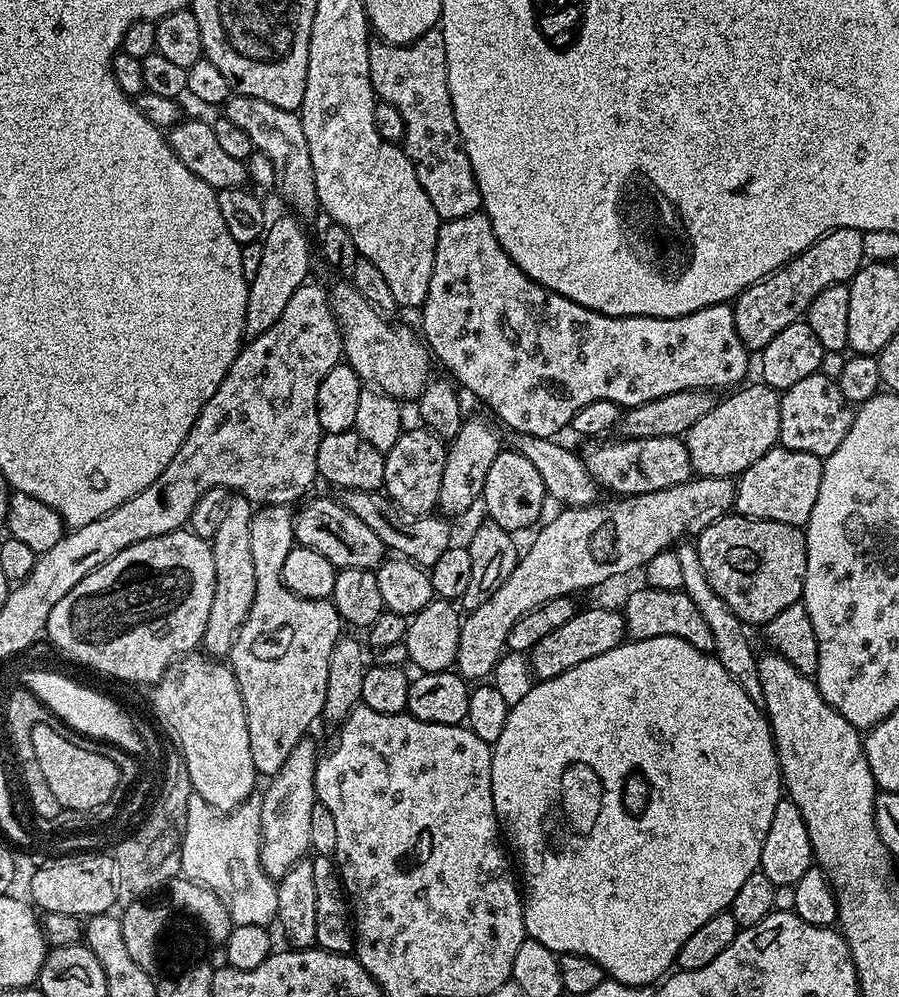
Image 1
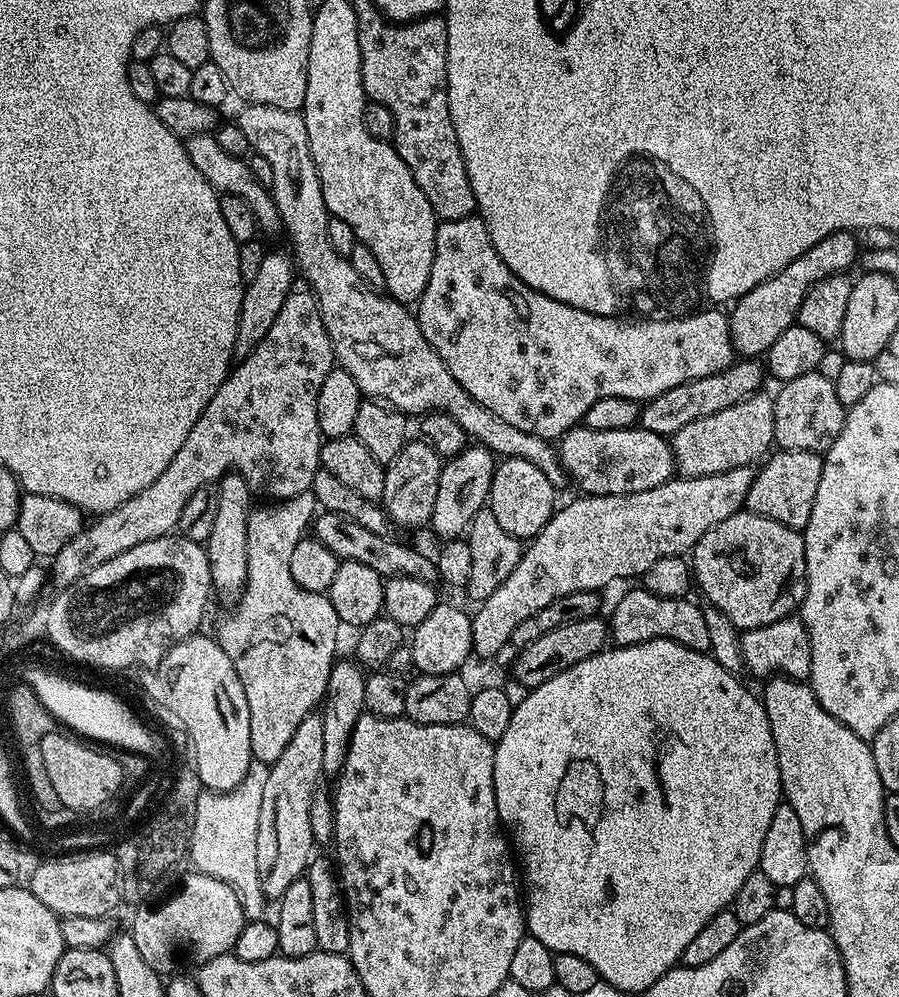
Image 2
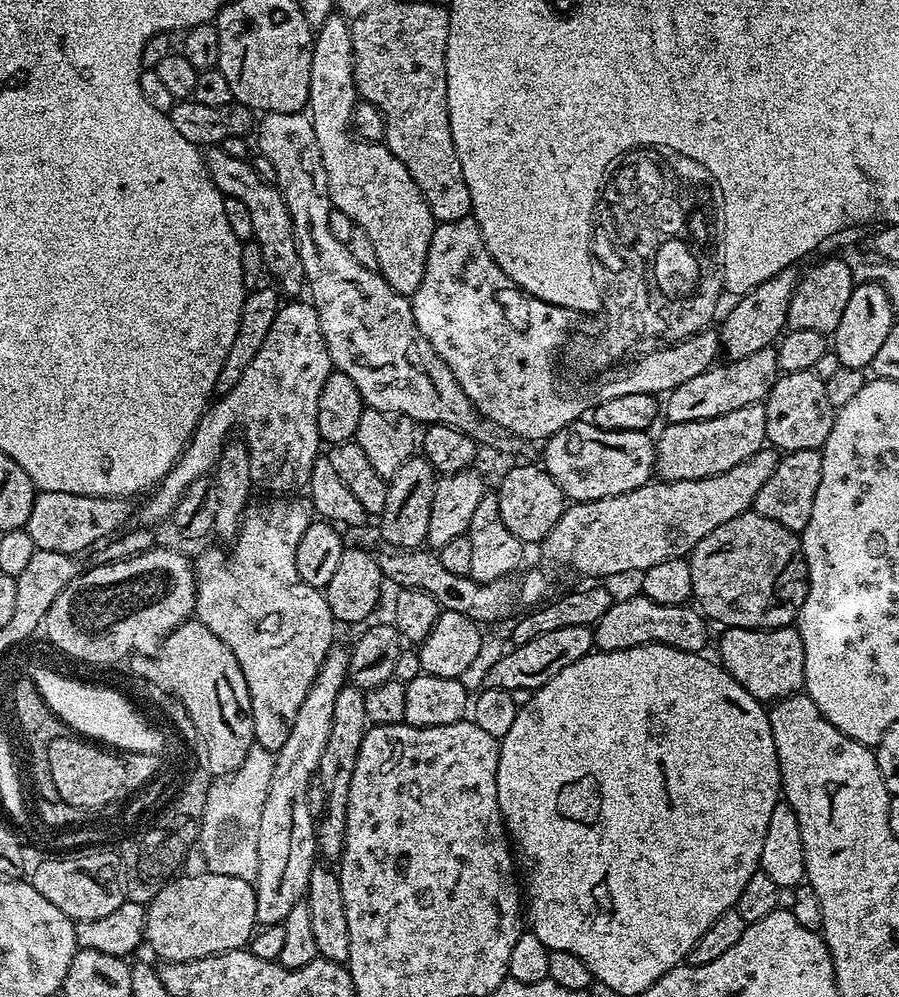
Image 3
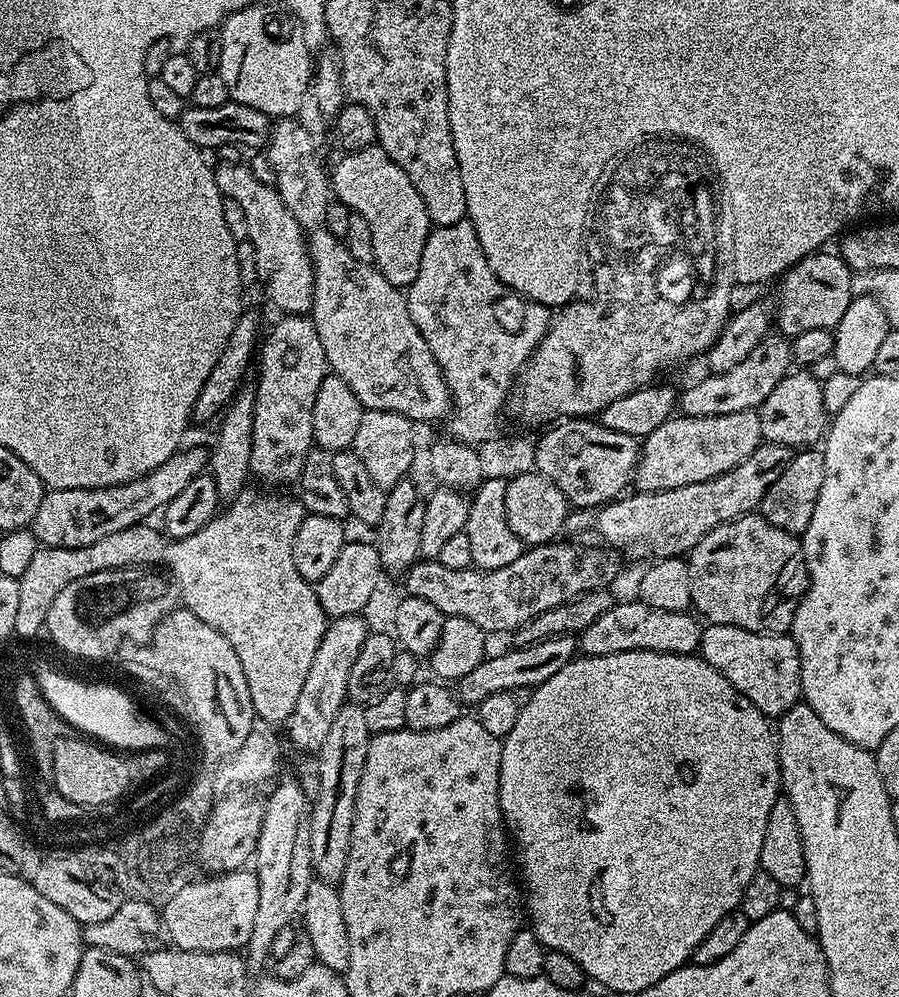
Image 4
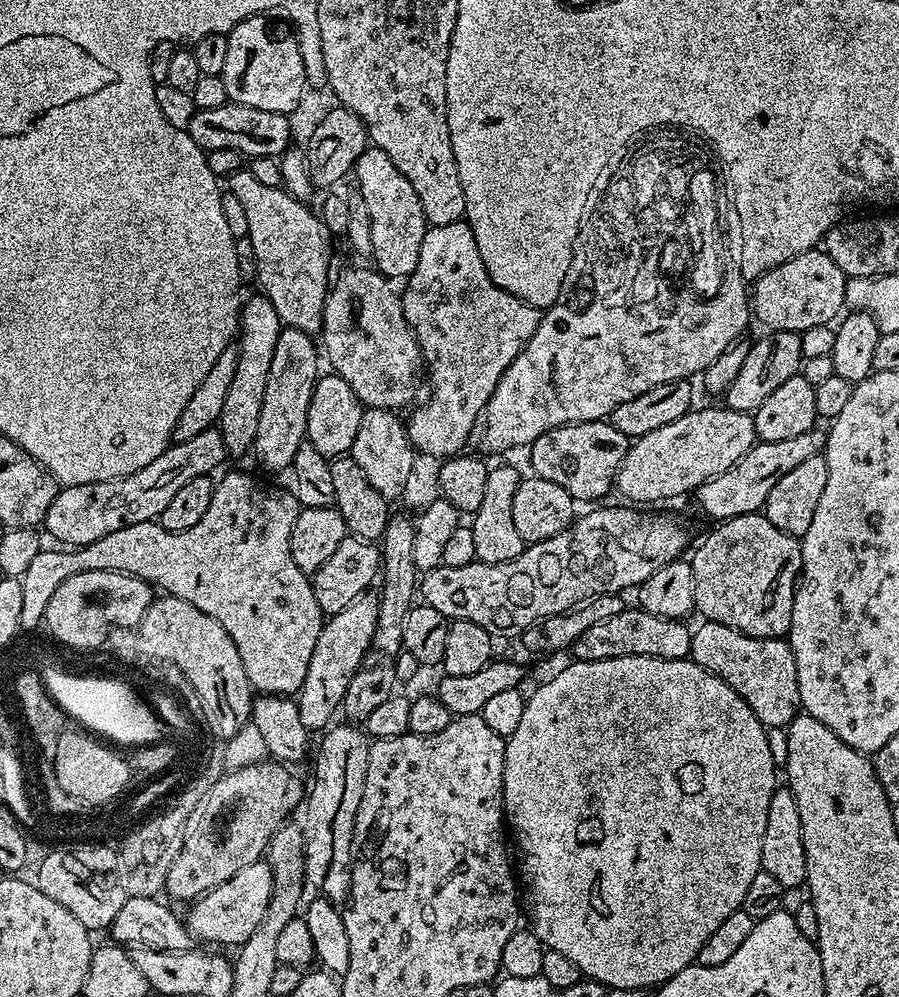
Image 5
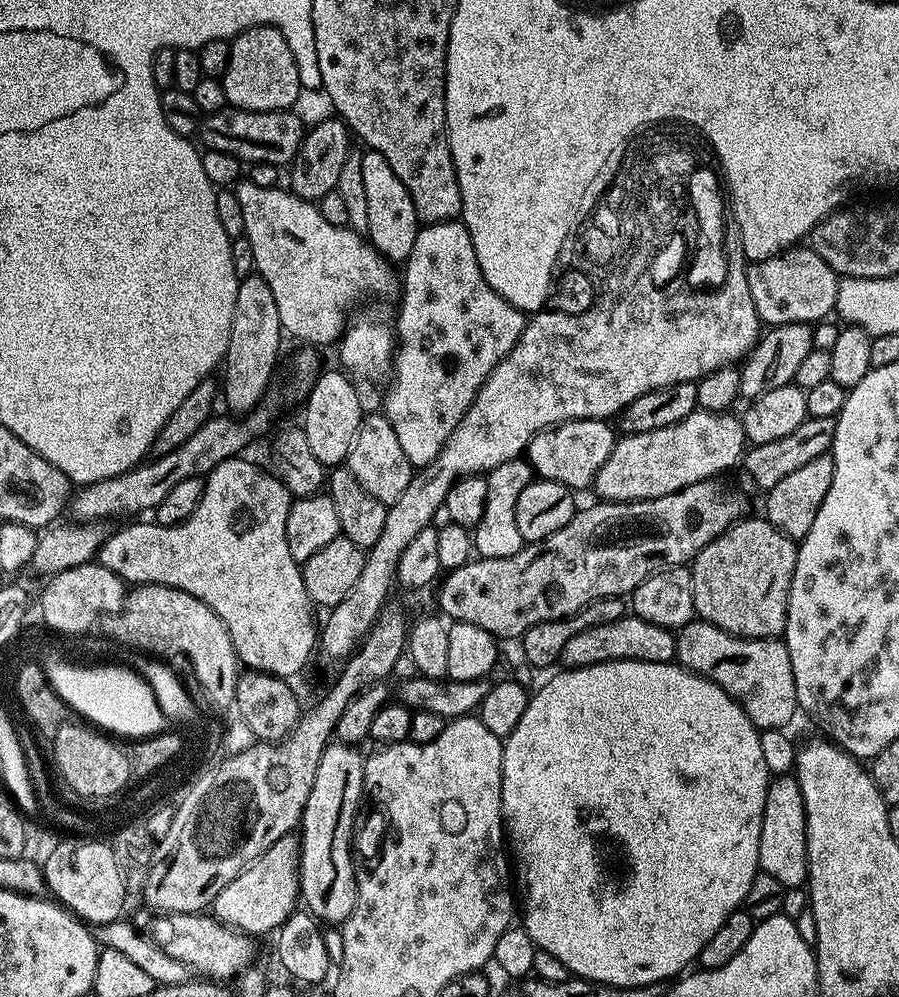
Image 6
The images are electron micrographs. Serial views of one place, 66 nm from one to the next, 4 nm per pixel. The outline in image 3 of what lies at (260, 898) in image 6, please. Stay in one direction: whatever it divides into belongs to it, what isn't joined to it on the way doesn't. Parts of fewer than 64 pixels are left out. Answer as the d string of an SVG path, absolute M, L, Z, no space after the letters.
M200 870L197 876L177 875L144 909L144 939L161 961L190 962L243 948L257 931L253 881Z

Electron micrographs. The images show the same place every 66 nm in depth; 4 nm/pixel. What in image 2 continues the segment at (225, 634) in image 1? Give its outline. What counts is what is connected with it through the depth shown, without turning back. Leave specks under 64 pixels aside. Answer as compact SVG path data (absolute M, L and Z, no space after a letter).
M234 471L220 477L216 493L218 511L214 517L214 527L210 529L210 538L206 541L210 578L217 597L220 595L224 600L235 602L244 593L248 582L248 516L254 507L254 493Z

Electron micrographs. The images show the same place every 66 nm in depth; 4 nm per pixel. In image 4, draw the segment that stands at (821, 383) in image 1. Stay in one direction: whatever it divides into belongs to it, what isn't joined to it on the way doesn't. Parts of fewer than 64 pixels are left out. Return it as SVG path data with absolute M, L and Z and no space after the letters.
M808 370L789 371L782 382L774 386L770 398L760 404L758 411L763 439L767 443L781 444L793 450L819 445L830 427L828 411L826 406L822 406L822 386Z

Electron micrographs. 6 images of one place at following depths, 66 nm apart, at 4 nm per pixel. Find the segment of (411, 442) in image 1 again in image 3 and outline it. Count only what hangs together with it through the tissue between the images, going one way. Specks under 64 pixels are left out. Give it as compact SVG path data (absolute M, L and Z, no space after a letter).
M414 454L409 460L402 462L398 474L390 477L386 490L386 506L378 517L380 536L387 547L407 550L419 548L427 541L430 530L430 502L434 502L434 486L437 479L437 472L420 454Z

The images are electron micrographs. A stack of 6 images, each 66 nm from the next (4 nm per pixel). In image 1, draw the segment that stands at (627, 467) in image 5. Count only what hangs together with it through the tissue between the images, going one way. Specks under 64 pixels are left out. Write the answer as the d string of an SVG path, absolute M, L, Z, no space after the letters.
M763 382L755 383L749 388L740 386L729 391L725 395L729 396L716 403L710 414L702 414L702 418L698 418L698 422L694 422L694 426L690 426L683 437L696 476L739 477L740 473L754 466L754 462L758 462L762 454L777 447L780 439L780 392Z

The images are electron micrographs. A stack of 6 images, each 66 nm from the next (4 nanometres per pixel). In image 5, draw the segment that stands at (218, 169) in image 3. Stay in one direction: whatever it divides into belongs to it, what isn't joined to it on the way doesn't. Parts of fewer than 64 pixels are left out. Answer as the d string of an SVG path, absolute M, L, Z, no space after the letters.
M246 170L228 176L226 183L227 191L242 202L242 210L246 213L259 291L274 302L281 325L309 334L319 333L324 326L324 303L330 287L328 229L319 215L307 208L309 205L305 201L297 200L283 187L262 186L262 182L256 181L254 174Z

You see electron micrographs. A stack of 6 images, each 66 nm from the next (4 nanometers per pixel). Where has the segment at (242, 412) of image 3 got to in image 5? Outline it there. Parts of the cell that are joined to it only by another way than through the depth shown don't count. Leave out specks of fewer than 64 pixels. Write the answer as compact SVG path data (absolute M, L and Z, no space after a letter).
M285 327L278 334L278 344L274 346L274 358L270 361L270 376L266 378L266 398L262 398L262 414L258 418L258 434L254 445L254 456L260 459L264 468L272 472L280 472L291 469L294 454L298 452L298 446L305 443L308 435L306 418L310 410L310 398L318 379L316 372L316 352L318 356L318 344L309 333L302 330L294 330Z

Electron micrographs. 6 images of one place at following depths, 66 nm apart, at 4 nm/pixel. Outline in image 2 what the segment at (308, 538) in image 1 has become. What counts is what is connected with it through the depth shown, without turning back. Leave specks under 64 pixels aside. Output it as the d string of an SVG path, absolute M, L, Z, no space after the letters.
M321 511L314 520L315 539L327 546L339 560L362 562L362 566L370 566L370 570L378 570L382 577L405 576L429 582L437 579L436 565L424 552L411 548L408 544L399 544L388 536L379 536L370 530L362 530L358 522L350 522L350 518L342 518L333 512Z

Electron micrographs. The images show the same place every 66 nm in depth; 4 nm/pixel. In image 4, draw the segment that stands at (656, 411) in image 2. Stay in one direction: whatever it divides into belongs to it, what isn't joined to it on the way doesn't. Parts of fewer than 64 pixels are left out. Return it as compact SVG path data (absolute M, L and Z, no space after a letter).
M783 334L766 335L758 346L754 346L754 350L750 350L743 362L738 362L738 366L725 372L704 374L697 384L690 385L685 392L681 391L678 396L679 415L706 418L759 409L760 404L770 398L774 386L778 386L778 382L788 375L793 364L789 337Z

